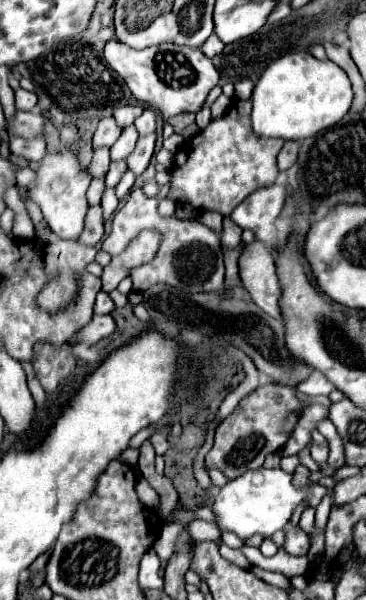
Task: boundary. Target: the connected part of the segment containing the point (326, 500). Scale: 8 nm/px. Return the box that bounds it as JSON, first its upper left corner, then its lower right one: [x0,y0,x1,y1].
[316,494,332,532]

